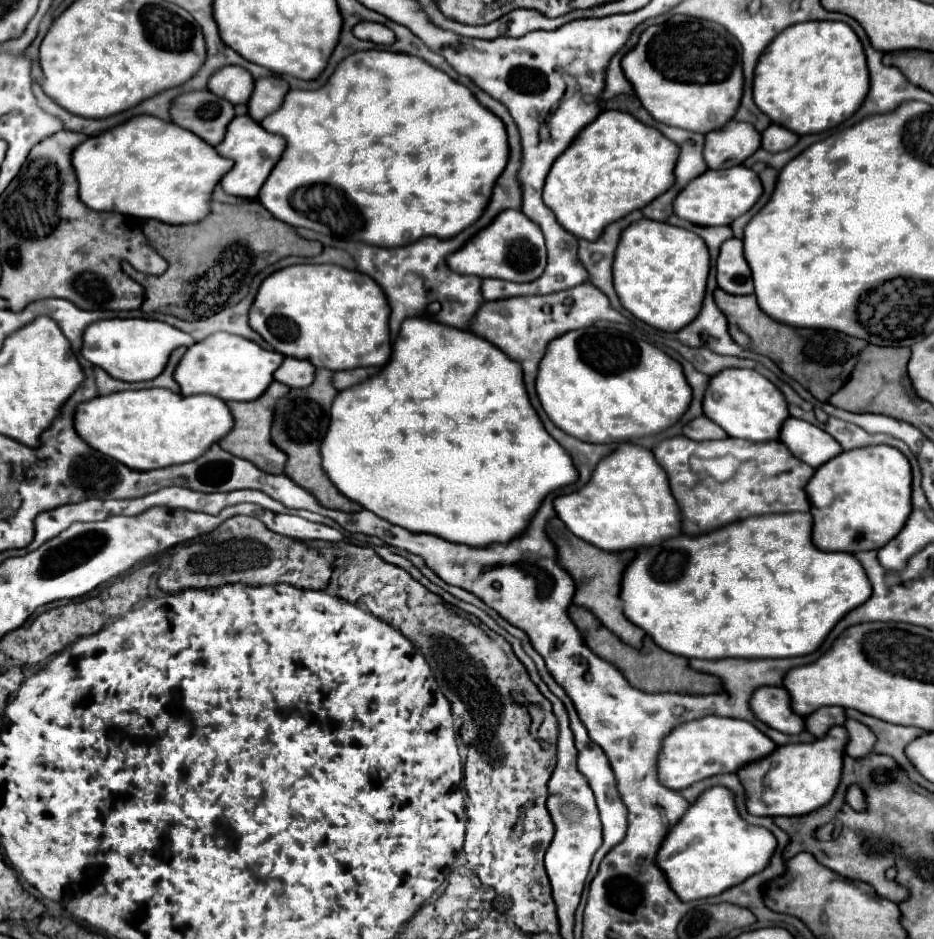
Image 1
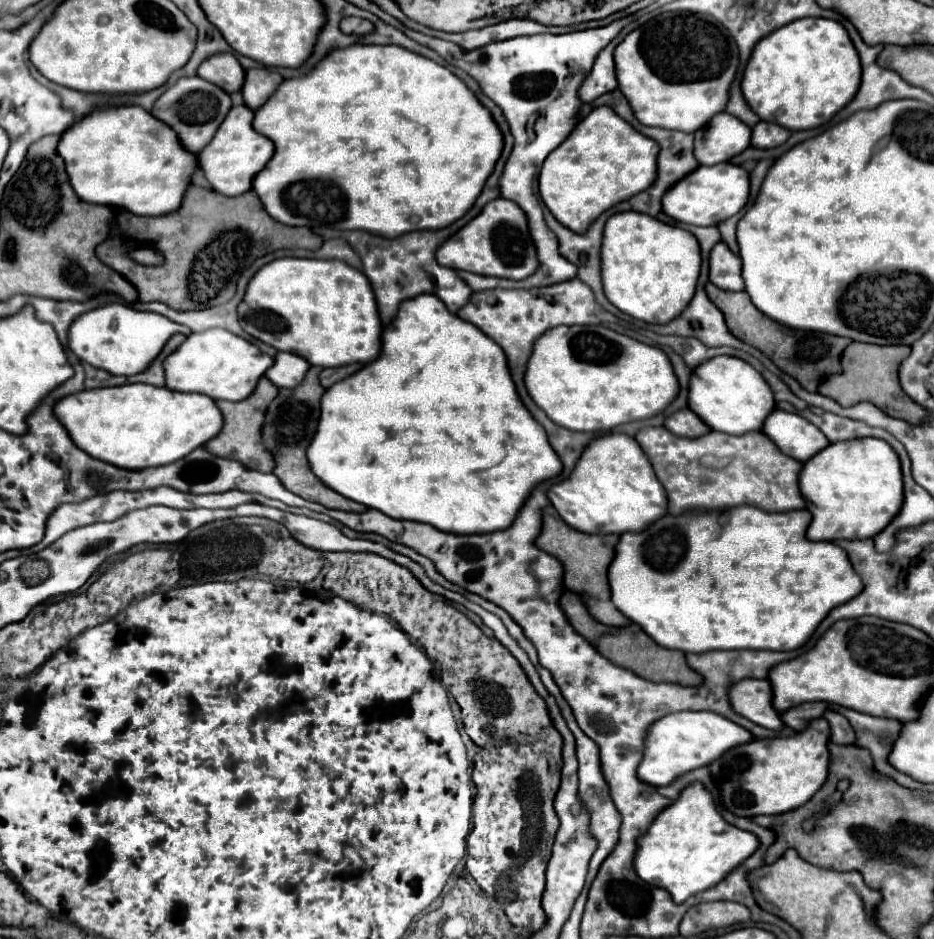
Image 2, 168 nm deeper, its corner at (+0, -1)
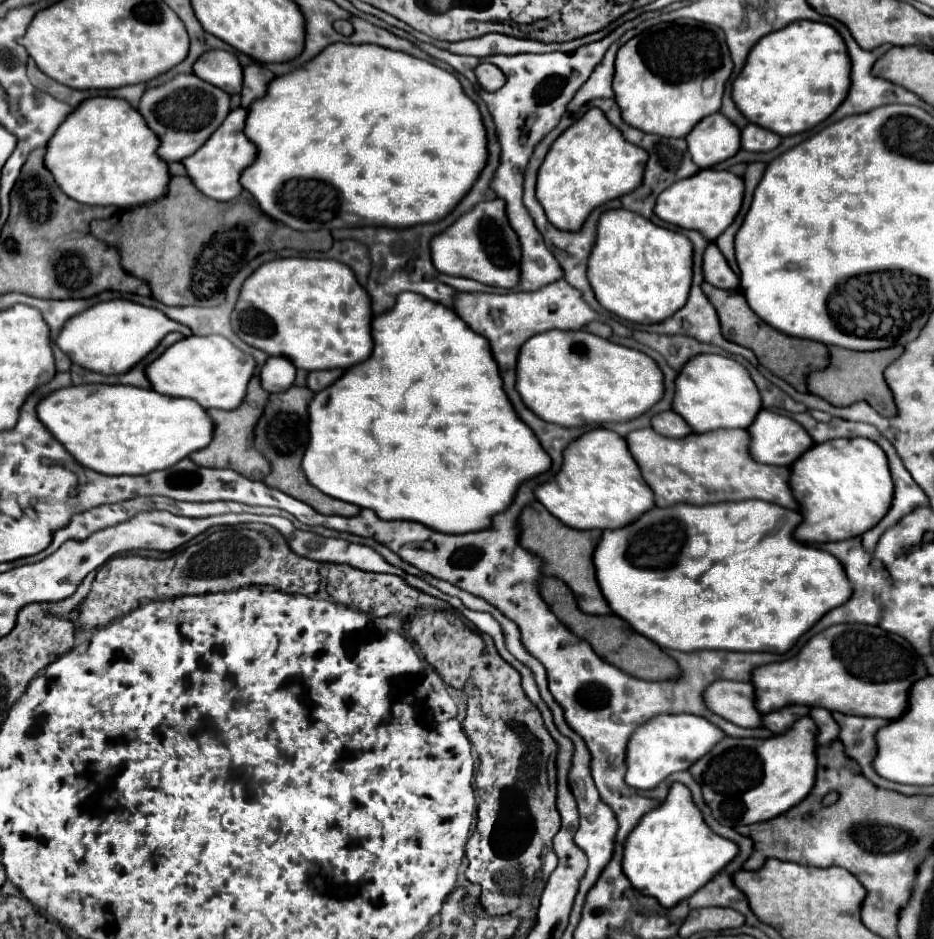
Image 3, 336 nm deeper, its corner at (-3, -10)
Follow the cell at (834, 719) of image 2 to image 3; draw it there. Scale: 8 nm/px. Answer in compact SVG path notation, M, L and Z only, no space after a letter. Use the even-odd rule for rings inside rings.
M811 707L809 711L811 719L815 721L819 733L817 733L817 745L825 745L825 743L831 743L833 739L837 739L837 731L839 731L839 725L835 723L831 711L823 709L823 707Z

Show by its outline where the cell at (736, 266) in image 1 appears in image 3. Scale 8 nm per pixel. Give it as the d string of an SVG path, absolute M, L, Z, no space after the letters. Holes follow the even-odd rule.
M709 243L703 253L703 277L707 283L719 289L737 289L739 279L729 269L723 253L717 249L715 243Z

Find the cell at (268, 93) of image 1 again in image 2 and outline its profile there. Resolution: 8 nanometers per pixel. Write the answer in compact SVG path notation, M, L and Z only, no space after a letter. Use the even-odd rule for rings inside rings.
M252 68L246 72L246 82L242 86L242 96L246 106L256 112L282 84L282 76L272 68Z

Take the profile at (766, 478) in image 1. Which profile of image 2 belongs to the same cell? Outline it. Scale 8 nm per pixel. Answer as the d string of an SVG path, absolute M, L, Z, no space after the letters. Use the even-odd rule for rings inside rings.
M644 428L636 434L636 440L646 452L658 480L668 492L670 514L680 516L686 512L702 510L728 510L744 504L768 512L788 512L806 508L806 500L802 498L798 488L802 462L782 454L764 432L742 436L710 432L694 440L674 436L666 428ZM704 454L712 454L716 458L732 458L732 462L722 470L706 468L698 464Z

